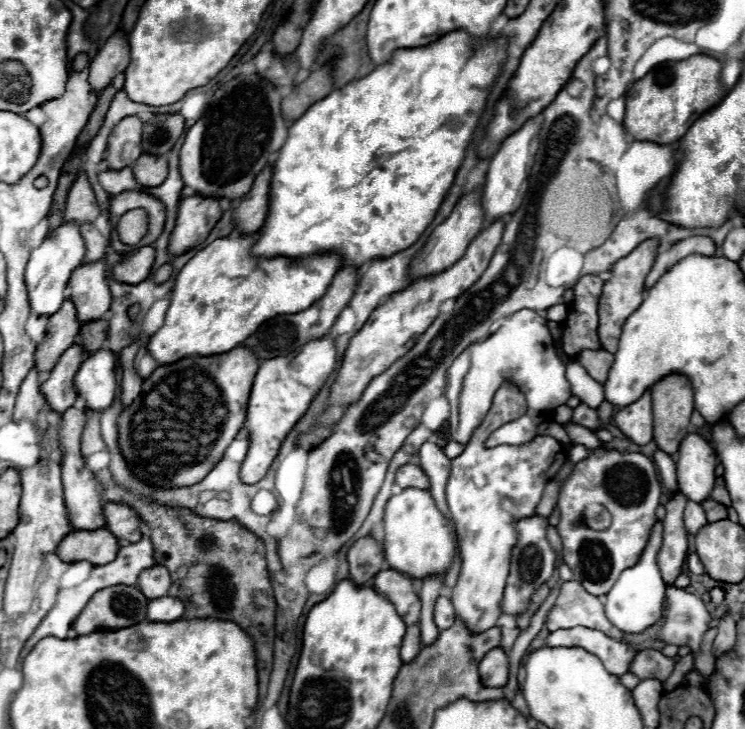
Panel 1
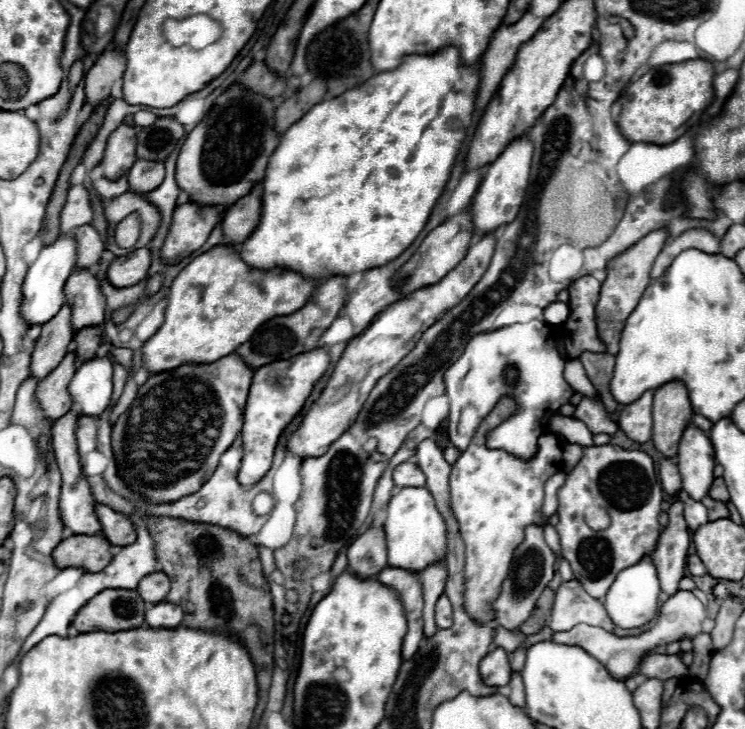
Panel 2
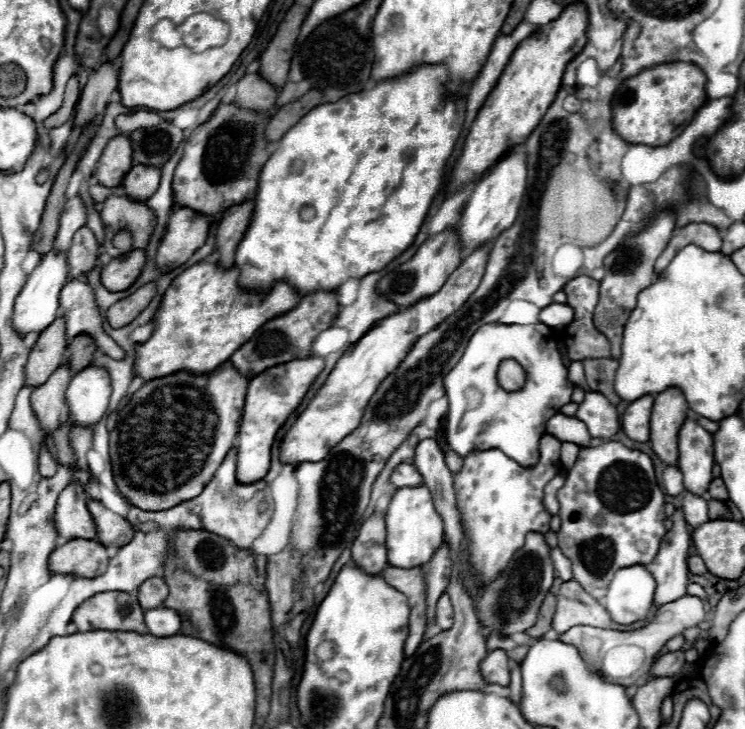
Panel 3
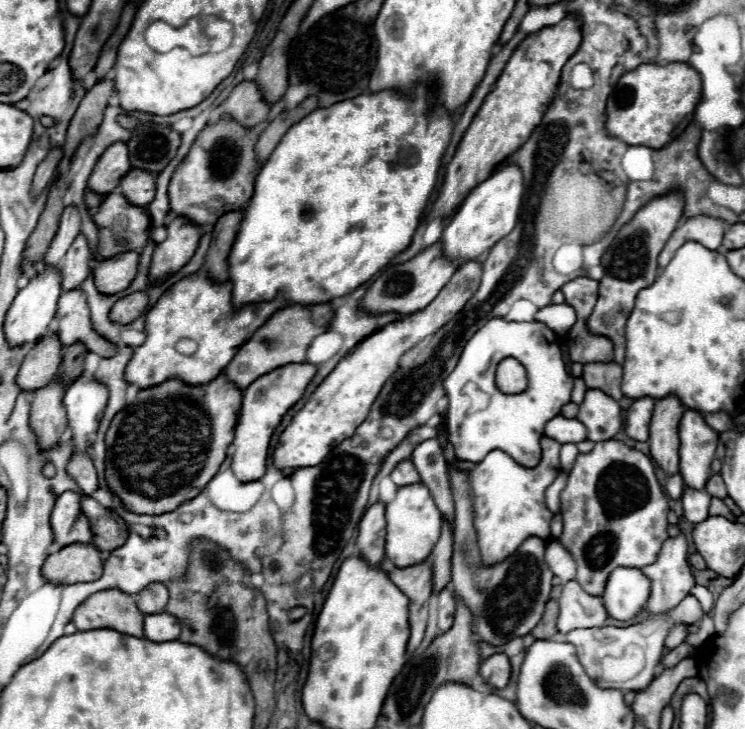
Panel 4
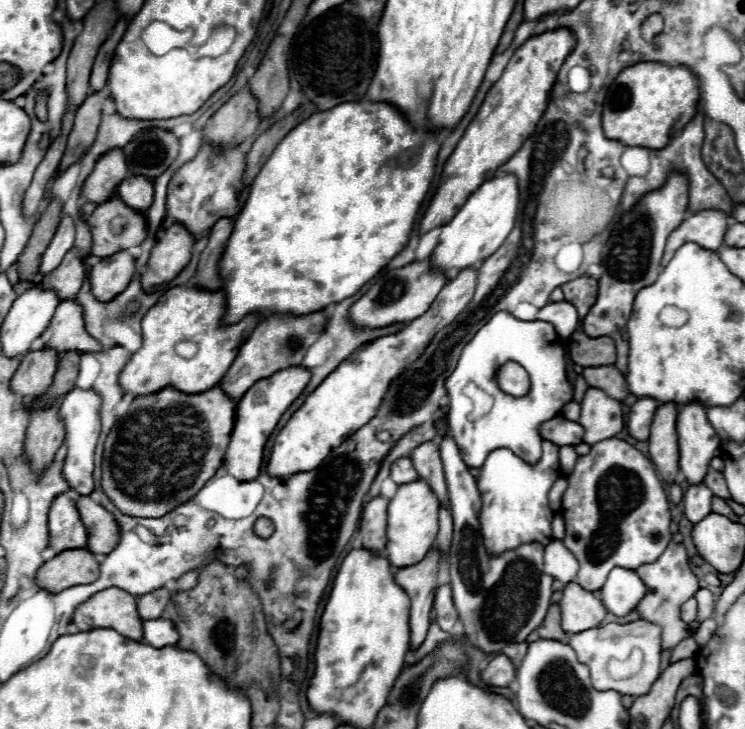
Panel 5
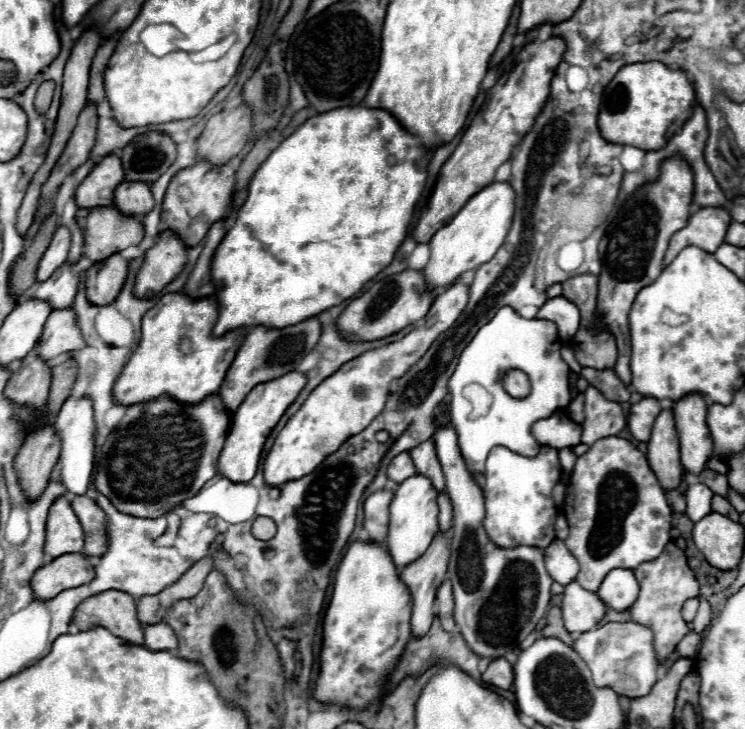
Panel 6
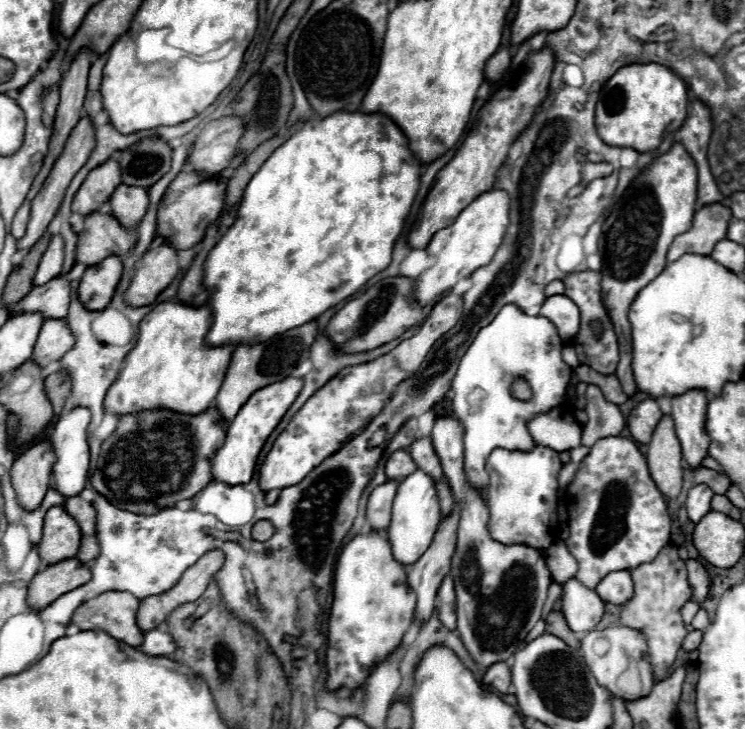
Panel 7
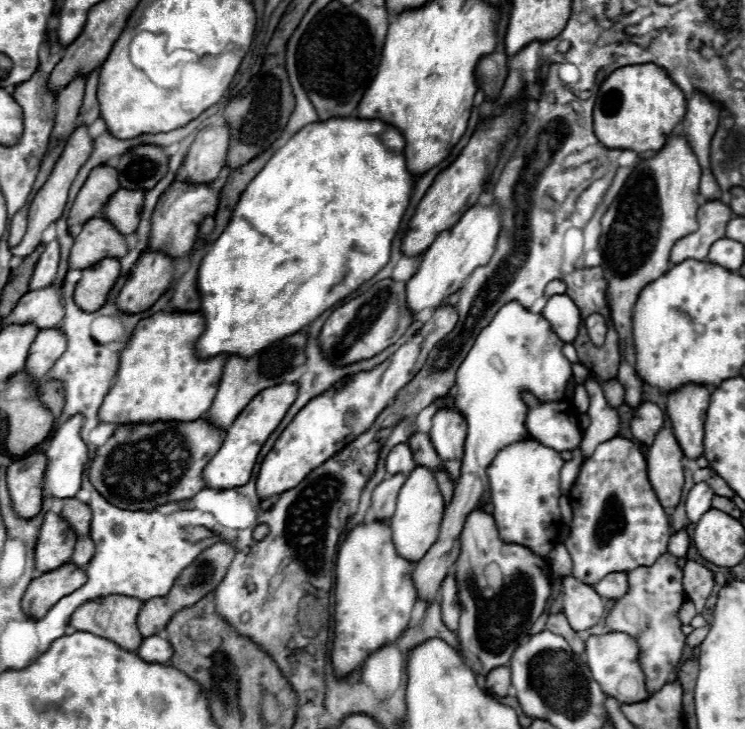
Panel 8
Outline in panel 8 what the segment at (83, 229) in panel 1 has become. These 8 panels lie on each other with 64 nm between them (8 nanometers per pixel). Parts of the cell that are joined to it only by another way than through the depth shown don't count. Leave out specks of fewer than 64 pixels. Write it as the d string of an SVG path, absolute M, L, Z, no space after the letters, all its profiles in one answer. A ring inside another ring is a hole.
M48 286L42 290L28 292L20 298L16 308L10 312L10 324L26 324L34 322L38 330L54 328L64 318L64 310L60 304L60 288Z

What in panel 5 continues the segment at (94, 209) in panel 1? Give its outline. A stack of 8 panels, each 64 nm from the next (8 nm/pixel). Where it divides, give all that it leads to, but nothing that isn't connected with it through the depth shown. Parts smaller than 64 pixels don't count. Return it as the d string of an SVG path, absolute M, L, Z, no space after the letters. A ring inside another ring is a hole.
M64 216L64 218L60 220L60 224L58 224L58 230L56 230L54 238L50 240L50 244L48 244L48 248L46 248L44 256L42 256L40 270L38 270L40 276L46 276L46 274L50 274L54 268L60 266L60 262L62 262L64 256L66 256L66 252L68 252L68 250L72 248L72 244L74 244L74 234L76 234L76 232L74 232L72 218Z

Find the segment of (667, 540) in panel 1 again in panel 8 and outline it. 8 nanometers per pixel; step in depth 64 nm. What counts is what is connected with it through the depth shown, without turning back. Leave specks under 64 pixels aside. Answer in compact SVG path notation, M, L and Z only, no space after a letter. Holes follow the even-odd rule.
M666 552L652 566L640 566L628 572L628 592L616 600L606 618L608 632L626 632L638 642L638 664L646 676L650 696L672 680L674 670L682 658L686 636L682 634L678 610L684 602L686 592L682 586L682 568L678 568L676 558Z

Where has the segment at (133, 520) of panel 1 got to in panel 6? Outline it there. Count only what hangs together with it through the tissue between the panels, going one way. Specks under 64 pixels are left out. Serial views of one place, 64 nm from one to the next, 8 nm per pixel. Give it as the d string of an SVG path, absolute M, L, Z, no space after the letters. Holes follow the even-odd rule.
M76 496L70 502L74 514L80 520L80 526L84 530L84 550L82 554L86 558L102 556L106 552L106 532L104 532L104 512L100 506L96 506L94 500L86 496Z

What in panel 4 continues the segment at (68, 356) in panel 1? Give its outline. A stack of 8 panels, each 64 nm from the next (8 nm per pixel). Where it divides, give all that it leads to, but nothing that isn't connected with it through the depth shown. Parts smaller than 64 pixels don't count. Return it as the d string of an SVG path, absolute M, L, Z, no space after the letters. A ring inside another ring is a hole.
M56 378L46 388L34 392L30 410L30 428L38 438L40 450L48 452L58 446L62 432L66 430L66 410L62 404L64 386Z

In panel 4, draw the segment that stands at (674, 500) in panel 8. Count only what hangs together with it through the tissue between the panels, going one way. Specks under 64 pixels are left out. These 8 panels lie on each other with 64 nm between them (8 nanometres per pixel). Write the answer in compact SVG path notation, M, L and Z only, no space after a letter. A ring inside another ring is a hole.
M676 396L656 402L650 420L650 456L666 472L678 474L678 422L684 414L684 404Z

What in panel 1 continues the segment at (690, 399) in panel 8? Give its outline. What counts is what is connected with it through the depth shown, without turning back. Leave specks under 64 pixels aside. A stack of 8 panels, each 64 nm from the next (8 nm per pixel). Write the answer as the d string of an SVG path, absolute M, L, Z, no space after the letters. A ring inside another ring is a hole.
M686 434L680 442L676 474L680 492L692 502L704 502L714 488L716 452L700 434Z

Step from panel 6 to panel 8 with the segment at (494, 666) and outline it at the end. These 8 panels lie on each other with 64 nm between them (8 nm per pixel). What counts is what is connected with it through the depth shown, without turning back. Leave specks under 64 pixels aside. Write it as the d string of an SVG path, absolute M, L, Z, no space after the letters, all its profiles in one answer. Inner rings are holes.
M500 666L500 668L494 668L488 676L486 676L486 682L492 690L494 696L506 696L508 694L508 688L510 688L510 668L508 666Z

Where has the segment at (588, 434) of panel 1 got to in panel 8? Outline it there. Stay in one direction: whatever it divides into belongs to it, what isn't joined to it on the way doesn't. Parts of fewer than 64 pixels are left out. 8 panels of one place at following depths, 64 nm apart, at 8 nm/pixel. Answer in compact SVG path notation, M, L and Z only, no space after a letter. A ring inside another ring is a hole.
M536 398L530 400L526 428L542 444L558 452L574 450L582 436L578 412L574 412L566 402L538 402Z

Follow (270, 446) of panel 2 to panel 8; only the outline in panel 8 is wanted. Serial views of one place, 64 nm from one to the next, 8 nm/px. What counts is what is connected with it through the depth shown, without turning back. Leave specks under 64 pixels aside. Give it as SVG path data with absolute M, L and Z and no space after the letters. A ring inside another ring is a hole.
M278 384L262 390L258 396L250 400L250 404L242 410L242 414L238 414L238 418L226 430L226 438L218 454L206 464L206 472L202 472L206 488L236 488L236 486L244 486L250 480L260 448L268 440L268 436L276 430L276 426L280 424L280 420L284 418L292 402L296 400L296 394L298 394L296 384ZM214 478L218 478L218 482L214 482Z

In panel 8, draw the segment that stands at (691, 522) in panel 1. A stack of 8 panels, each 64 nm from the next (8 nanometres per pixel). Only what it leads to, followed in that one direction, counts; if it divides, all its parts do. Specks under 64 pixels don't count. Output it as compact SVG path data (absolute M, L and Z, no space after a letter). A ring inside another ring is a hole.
M698 482L692 486L692 490L686 496L686 514L690 522L698 522L700 516L712 508L710 506L712 496L714 492L706 482Z

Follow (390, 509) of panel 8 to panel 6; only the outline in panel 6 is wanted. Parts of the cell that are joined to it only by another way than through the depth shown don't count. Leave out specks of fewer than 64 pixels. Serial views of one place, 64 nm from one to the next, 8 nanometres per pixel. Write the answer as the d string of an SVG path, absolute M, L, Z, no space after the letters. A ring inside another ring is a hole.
M386 488L376 490L364 502L364 528L368 532L368 540L384 542L390 522L390 502L394 494Z

